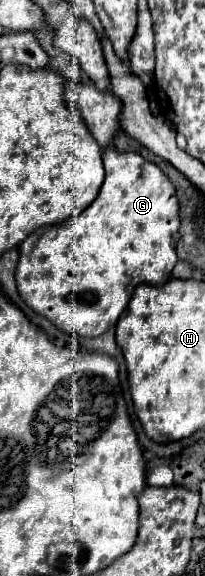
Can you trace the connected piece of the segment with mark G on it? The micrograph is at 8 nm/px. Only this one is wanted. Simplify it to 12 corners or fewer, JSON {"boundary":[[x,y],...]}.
{"boundary":[[106,146],[98,198],[20,246],[22,300],[84,338],[178,260],[172,182]]}

